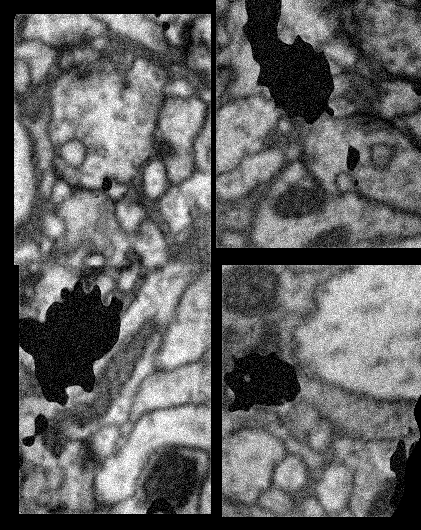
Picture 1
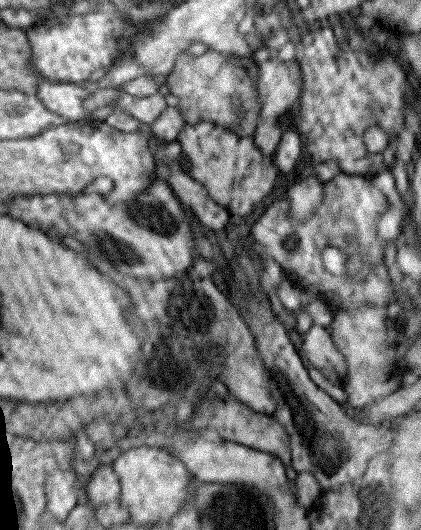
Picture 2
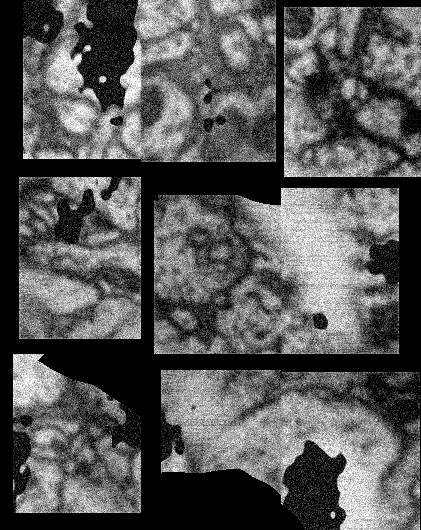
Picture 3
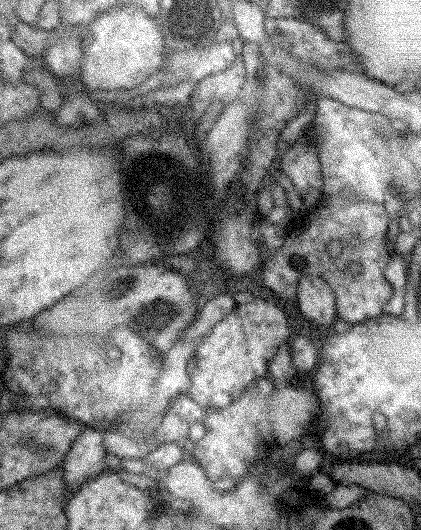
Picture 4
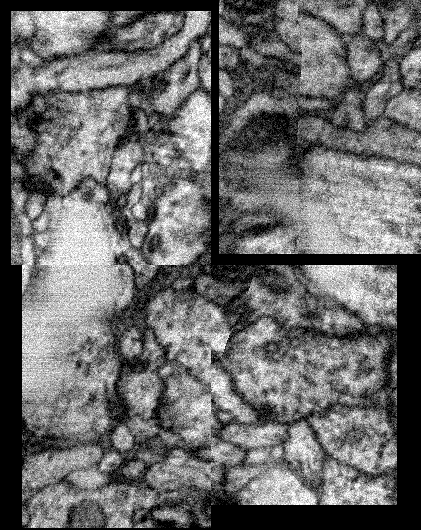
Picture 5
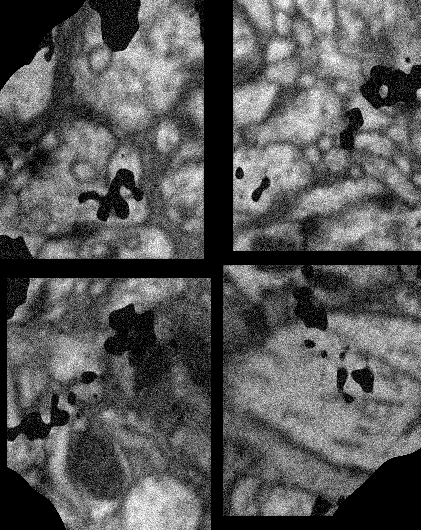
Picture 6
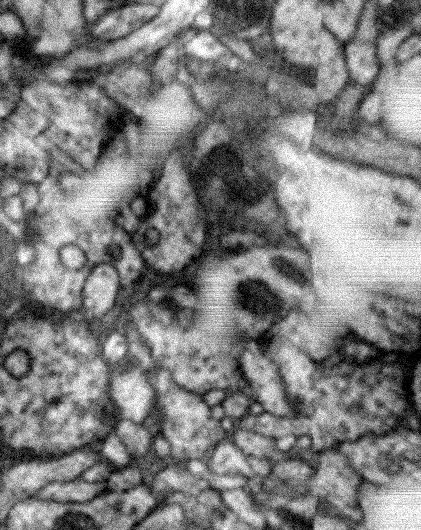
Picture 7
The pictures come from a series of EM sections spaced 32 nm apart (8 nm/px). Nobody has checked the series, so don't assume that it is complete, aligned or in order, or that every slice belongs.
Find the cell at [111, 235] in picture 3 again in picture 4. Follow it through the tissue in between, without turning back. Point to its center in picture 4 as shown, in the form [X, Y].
[297, 129]

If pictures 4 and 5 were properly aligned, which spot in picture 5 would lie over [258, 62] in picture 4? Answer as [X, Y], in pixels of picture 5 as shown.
[189, 56]

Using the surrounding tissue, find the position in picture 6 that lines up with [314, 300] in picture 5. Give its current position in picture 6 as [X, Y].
[380, 300]

